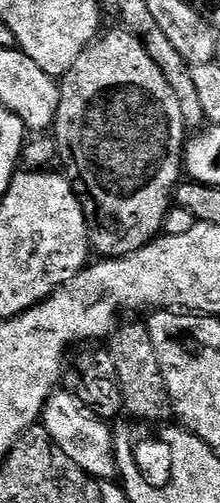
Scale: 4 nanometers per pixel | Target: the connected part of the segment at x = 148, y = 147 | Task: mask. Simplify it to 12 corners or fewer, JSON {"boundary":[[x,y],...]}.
{"boundary":[[129,30],[58,88],[61,169],[93,253],[163,233],[184,178],[176,93]]}

